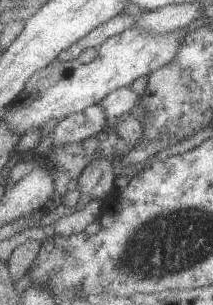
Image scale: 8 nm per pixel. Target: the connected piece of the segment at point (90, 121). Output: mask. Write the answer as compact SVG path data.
M101 102L62 119L52 132L52 144L65 146L93 138L108 127L109 118Z

